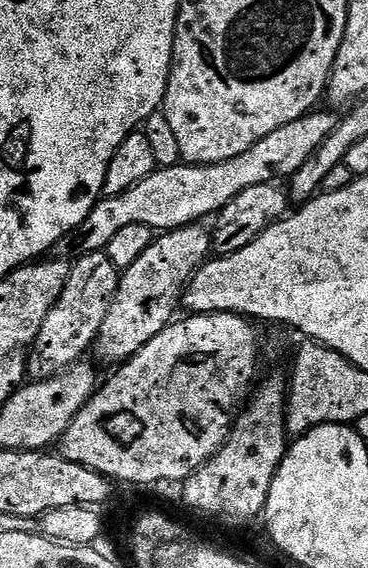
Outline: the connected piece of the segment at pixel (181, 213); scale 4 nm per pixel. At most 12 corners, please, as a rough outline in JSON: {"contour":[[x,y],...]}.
{"contour":[[314,109],[231,161],[158,167],[97,200],[52,258],[164,233],[288,180],[337,127]]}

